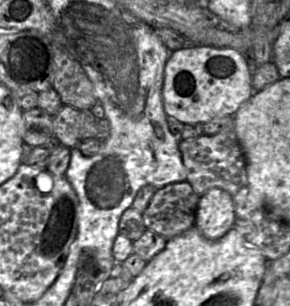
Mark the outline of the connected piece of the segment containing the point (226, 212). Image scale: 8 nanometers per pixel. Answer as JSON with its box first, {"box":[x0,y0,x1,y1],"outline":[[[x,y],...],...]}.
{"box":[195,188,235,240],"outline":[[[212,188],[200,196],[195,226],[209,240],[223,237],[235,224],[235,208],[231,195]]]}

